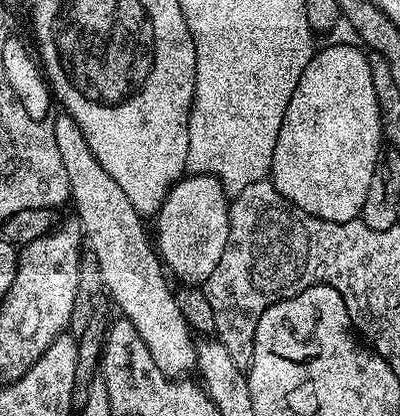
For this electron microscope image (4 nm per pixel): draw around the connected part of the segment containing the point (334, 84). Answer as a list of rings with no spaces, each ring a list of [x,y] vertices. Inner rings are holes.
[[[327,43],[326,49],[315,51],[313,60],[304,66],[304,74],[300,74],[300,82],[296,90],[292,90],[292,98],[288,102],[288,110],[284,114],[284,122],[280,126],[280,138],[276,138],[276,150],[272,154],[272,166],[269,179],[276,186],[278,193],[288,202],[292,202],[300,210],[312,214],[316,218],[324,218],[328,222],[348,222],[361,217],[364,198],[368,195],[368,186],[372,182],[372,170],[376,170],[378,153],[384,147],[382,123],[380,122],[380,110],[376,102],[376,90],[372,86],[372,70],[370,69],[370,57],[361,47],[352,45],[334,45]]]

